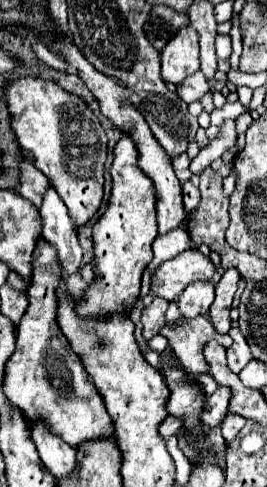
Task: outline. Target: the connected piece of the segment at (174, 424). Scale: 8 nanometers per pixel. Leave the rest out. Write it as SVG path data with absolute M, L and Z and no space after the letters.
M167 417L165 419L165 423L159 427L159 433L167 439L169 435L173 435L173 433L177 433L179 429L183 429L183 419L179 419L179 417Z

